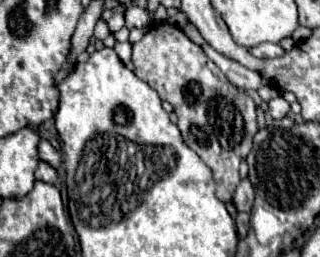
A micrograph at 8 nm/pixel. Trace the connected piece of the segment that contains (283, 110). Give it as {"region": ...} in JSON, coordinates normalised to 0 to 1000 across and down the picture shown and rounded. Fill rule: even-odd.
{"region":[[[866,374],[866,381],[853,381],[853,389],[841,389],[834,397],[834,436],[847,444],[847,459],[853,467],[878,467],[878,459],[891,459],[891,451],[903,451],[903,405],[884,389],[884,374]]]}

